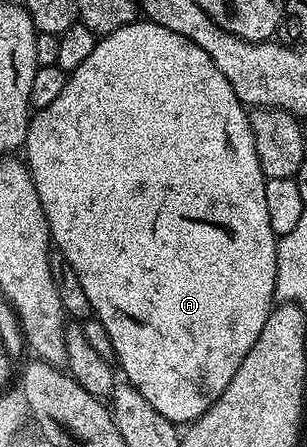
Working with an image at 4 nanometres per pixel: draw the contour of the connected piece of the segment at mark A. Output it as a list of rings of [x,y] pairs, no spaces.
[[[138,18],[133,24],[105,33],[92,54],[67,75],[60,95],[31,115],[25,152],[24,163],[30,169],[36,194],[40,194],[40,206],[44,206],[53,247],[57,255],[63,256],[72,270],[76,270],[76,278],[80,278],[80,286],[84,286],[84,294],[88,294],[91,313],[102,323],[104,330],[108,330],[108,338],[112,338],[114,360],[120,372],[122,367],[126,375],[123,377],[173,424],[186,426],[199,420],[216,398],[220,398],[228,382],[232,382],[232,374],[240,370],[244,354],[248,354],[256,338],[260,338],[260,330],[264,330],[264,322],[276,300],[278,237],[272,230],[272,222],[268,222],[268,206],[264,199],[267,178],[260,170],[260,158],[256,158],[256,142],[252,138],[247,105],[236,98],[236,90],[232,90],[228,78],[220,74],[216,62],[212,62],[196,42],[188,42],[184,34],[175,34],[168,26]]]

